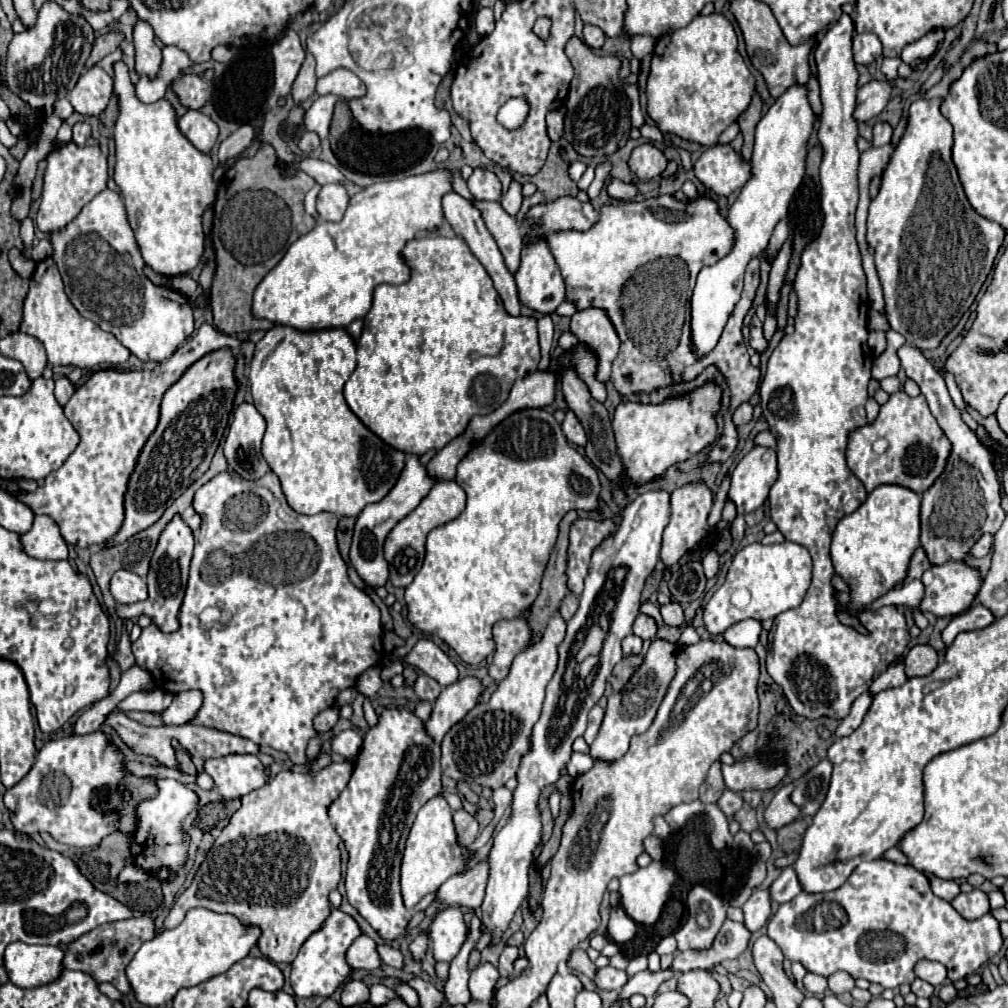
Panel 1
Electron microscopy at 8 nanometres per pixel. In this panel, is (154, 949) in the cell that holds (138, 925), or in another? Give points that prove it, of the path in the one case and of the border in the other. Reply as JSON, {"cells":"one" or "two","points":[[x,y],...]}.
{"cells":"two","points":[[132,991],[131,983],[127,978],[127,966],[131,963],[138,949],[145,942],[155,938],[159,932]]}

